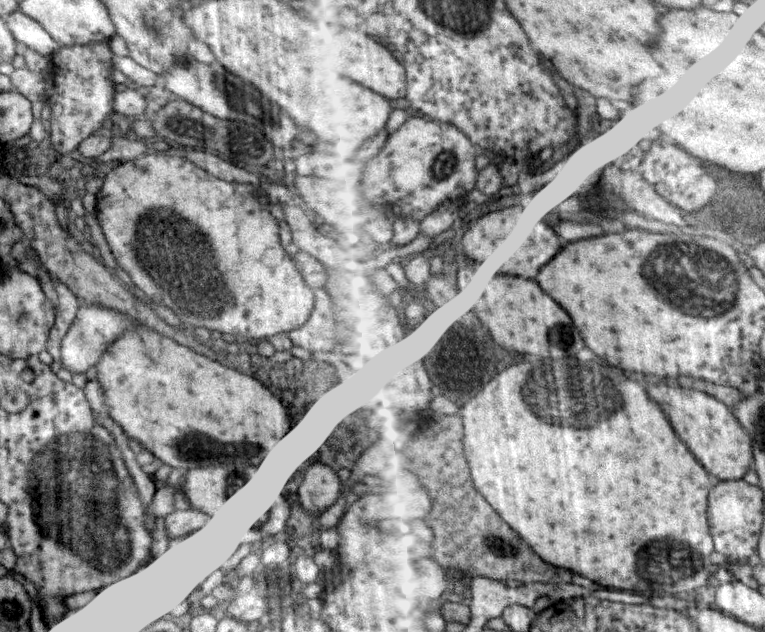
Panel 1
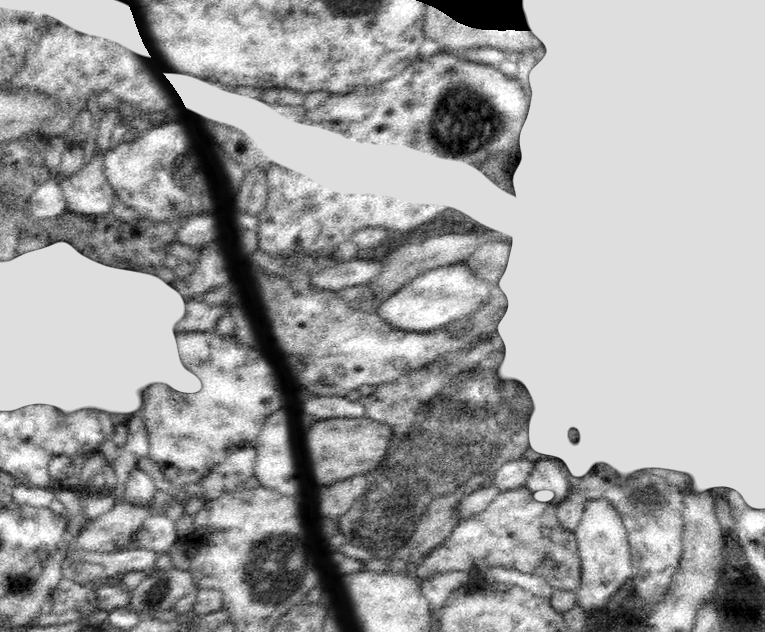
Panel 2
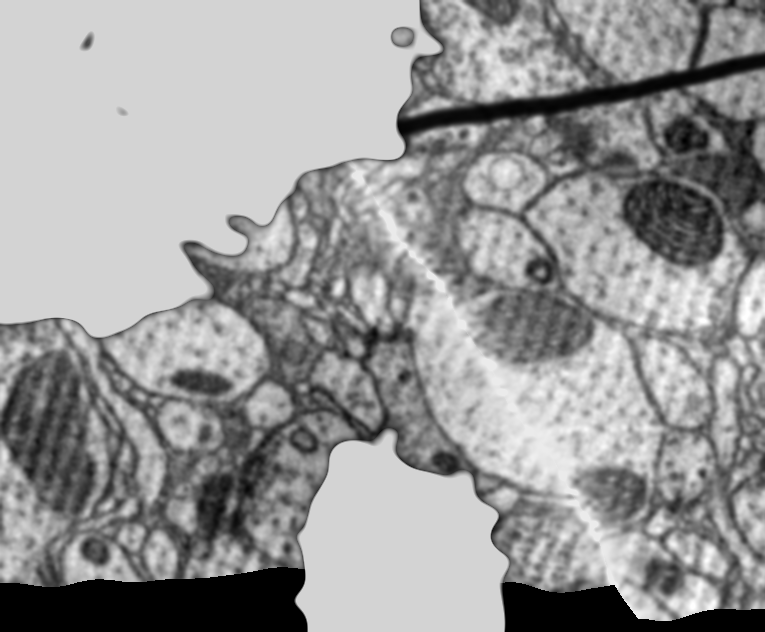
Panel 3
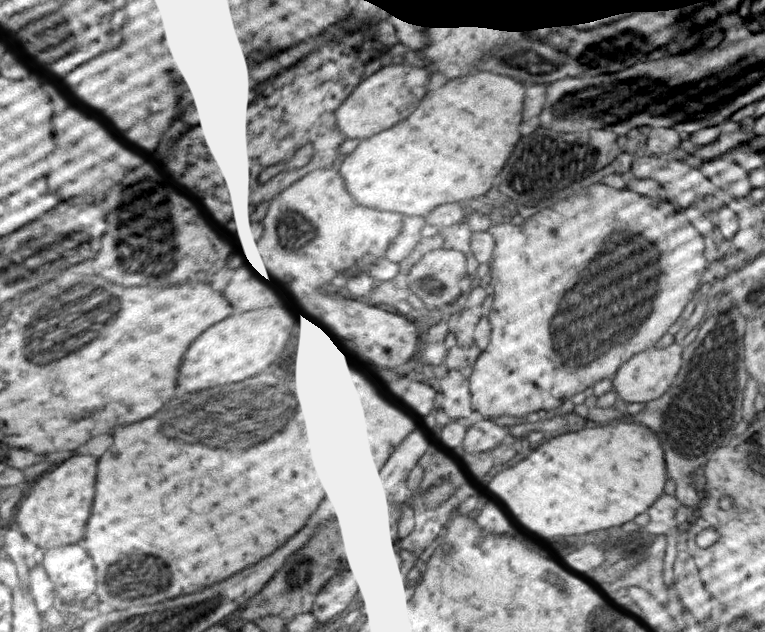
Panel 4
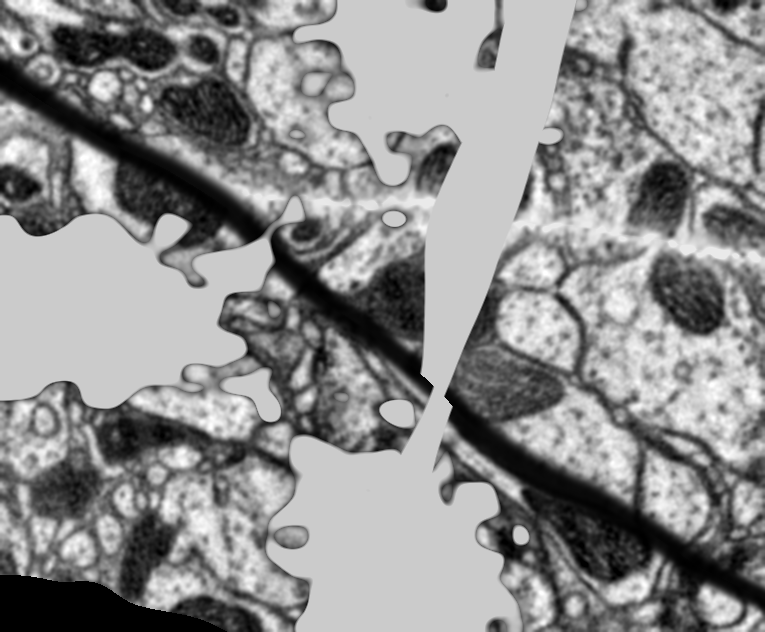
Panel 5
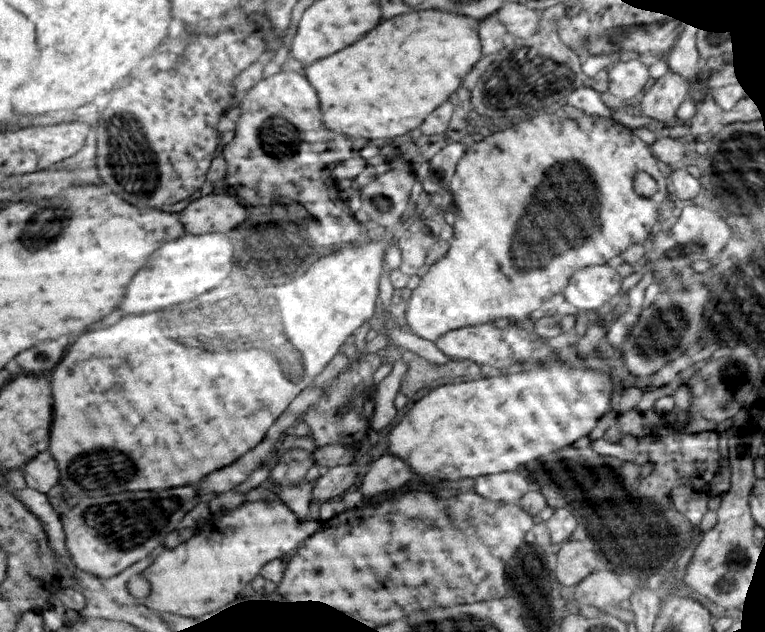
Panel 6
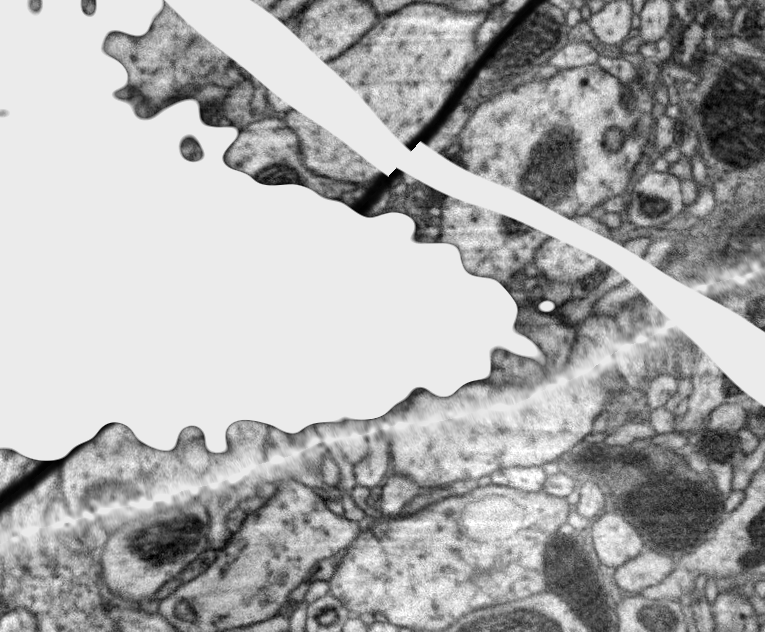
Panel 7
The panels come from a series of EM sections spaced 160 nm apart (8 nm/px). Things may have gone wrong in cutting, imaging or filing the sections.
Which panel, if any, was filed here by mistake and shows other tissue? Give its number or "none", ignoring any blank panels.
2

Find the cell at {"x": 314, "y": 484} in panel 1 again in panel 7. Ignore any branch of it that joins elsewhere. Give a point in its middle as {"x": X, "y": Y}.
{"x": 401, "y": 488}

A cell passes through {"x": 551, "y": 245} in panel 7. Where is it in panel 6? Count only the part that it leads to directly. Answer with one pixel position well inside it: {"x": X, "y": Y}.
{"x": 589, "y": 289}

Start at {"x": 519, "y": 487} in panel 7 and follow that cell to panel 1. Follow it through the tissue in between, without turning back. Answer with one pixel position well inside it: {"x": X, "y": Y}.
{"x": 224, "y": 491}

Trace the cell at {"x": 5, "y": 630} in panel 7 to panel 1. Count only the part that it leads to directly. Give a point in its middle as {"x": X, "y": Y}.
{"x": 737, "y": 600}

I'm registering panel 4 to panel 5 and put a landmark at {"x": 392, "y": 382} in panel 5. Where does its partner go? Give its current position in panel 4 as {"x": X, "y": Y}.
{"x": 395, "y": 460}

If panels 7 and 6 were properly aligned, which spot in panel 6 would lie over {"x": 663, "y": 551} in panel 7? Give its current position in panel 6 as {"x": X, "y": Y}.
{"x": 621, "y": 574}

